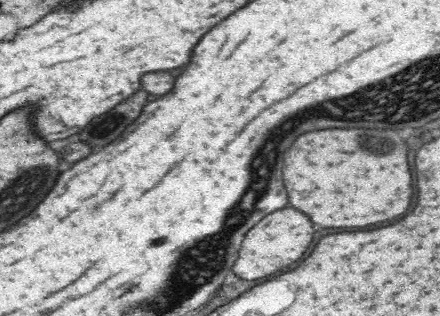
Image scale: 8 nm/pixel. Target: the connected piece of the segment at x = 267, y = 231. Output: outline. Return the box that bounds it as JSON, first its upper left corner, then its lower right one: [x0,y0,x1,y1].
[233,208,315,280]

